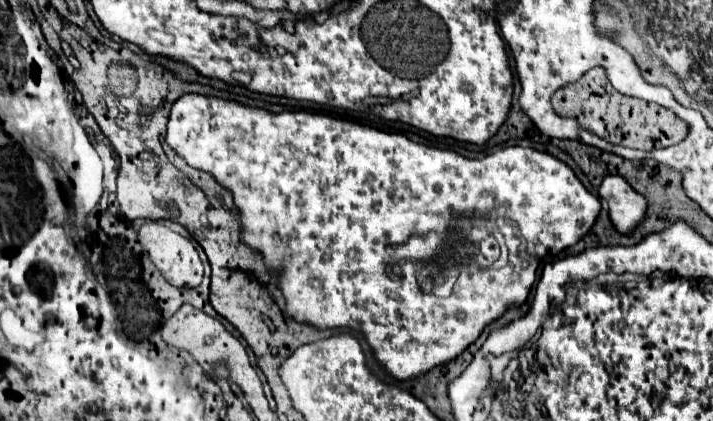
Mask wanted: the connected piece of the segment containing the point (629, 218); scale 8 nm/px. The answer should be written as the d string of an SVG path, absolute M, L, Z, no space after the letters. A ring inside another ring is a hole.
M605 176L599 186L599 196L609 204L609 218L617 232L627 234L643 220L647 202L623 180L623 176Z

